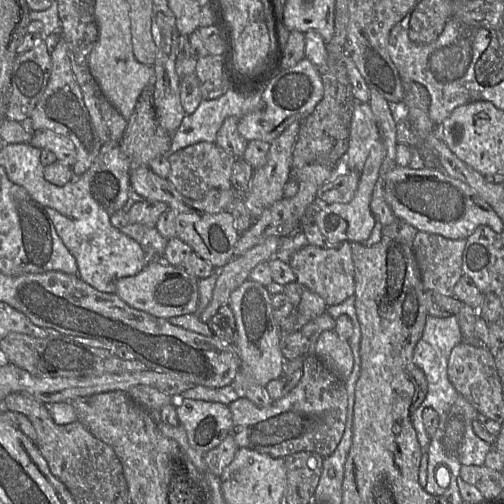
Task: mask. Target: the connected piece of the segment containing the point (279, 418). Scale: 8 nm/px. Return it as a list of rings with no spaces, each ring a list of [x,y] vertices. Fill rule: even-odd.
[[[315,354],[304,356],[302,377],[283,398],[264,408],[240,397],[228,405],[232,414],[233,437],[238,448],[247,448],[273,458],[284,459],[297,452],[331,455],[346,426],[348,397],[345,381],[332,373]]]

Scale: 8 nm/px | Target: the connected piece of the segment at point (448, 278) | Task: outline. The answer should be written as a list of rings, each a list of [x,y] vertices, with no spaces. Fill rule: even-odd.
[[[418,231],[412,249],[425,290],[454,296],[454,287],[463,275],[462,255],[466,239],[448,239]]]

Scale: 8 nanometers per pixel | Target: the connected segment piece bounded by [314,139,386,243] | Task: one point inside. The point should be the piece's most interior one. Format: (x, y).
(353, 222)

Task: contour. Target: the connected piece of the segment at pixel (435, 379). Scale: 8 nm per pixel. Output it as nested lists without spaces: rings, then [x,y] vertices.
[[[428,315],[425,327],[422,333],[422,337],[416,343],[413,350],[413,361],[425,374],[428,389],[426,396],[421,405],[415,410],[412,416],[412,422],[416,431],[417,440],[422,449],[422,457],[419,468],[419,484],[424,488],[427,482],[427,468],[428,468],[428,447],[430,444],[430,438],[426,434],[426,430],[423,423],[423,411],[424,409],[431,407],[437,414],[446,414],[449,411],[446,406],[453,406],[451,403],[441,404],[439,401],[441,395],[447,395],[445,390],[445,376],[446,365],[448,365],[448,359],[452,349],[458,344],[463,342],[463,336],[459,327],[457,315],[451,315],[449,317],[436,317]]]

